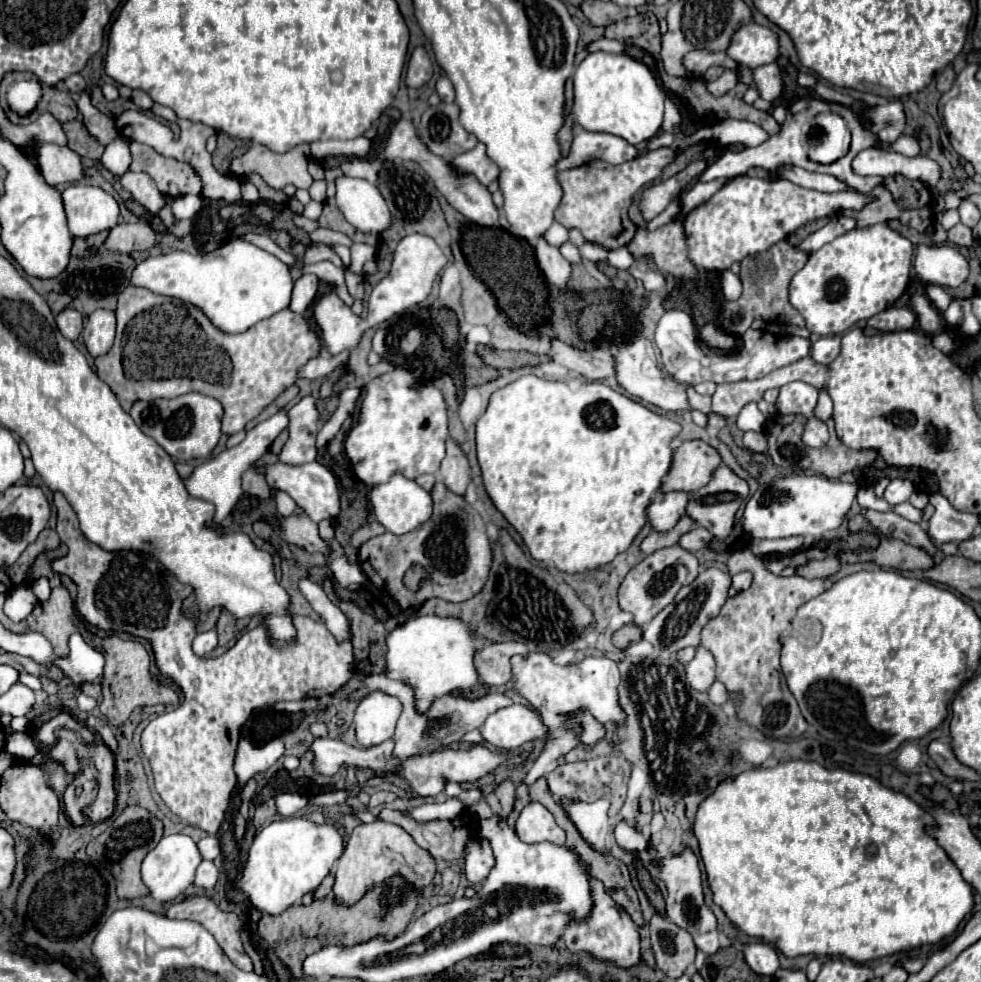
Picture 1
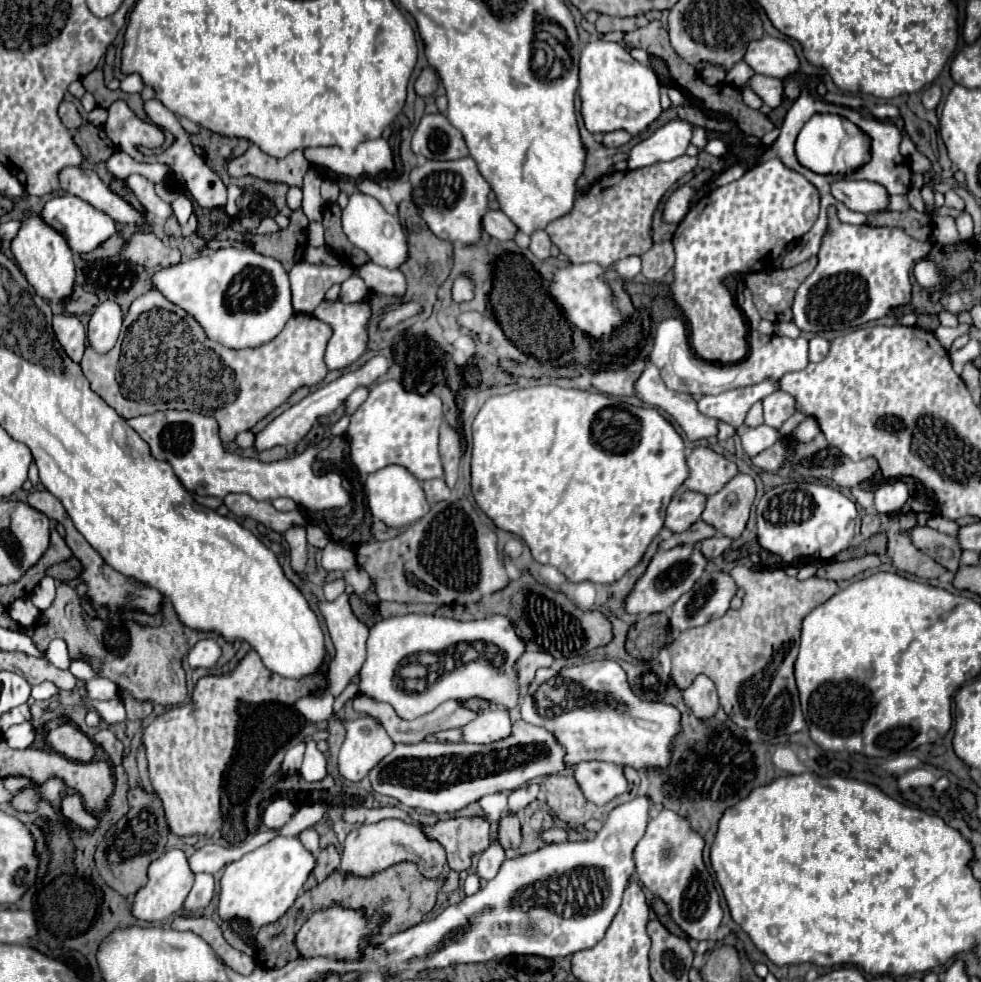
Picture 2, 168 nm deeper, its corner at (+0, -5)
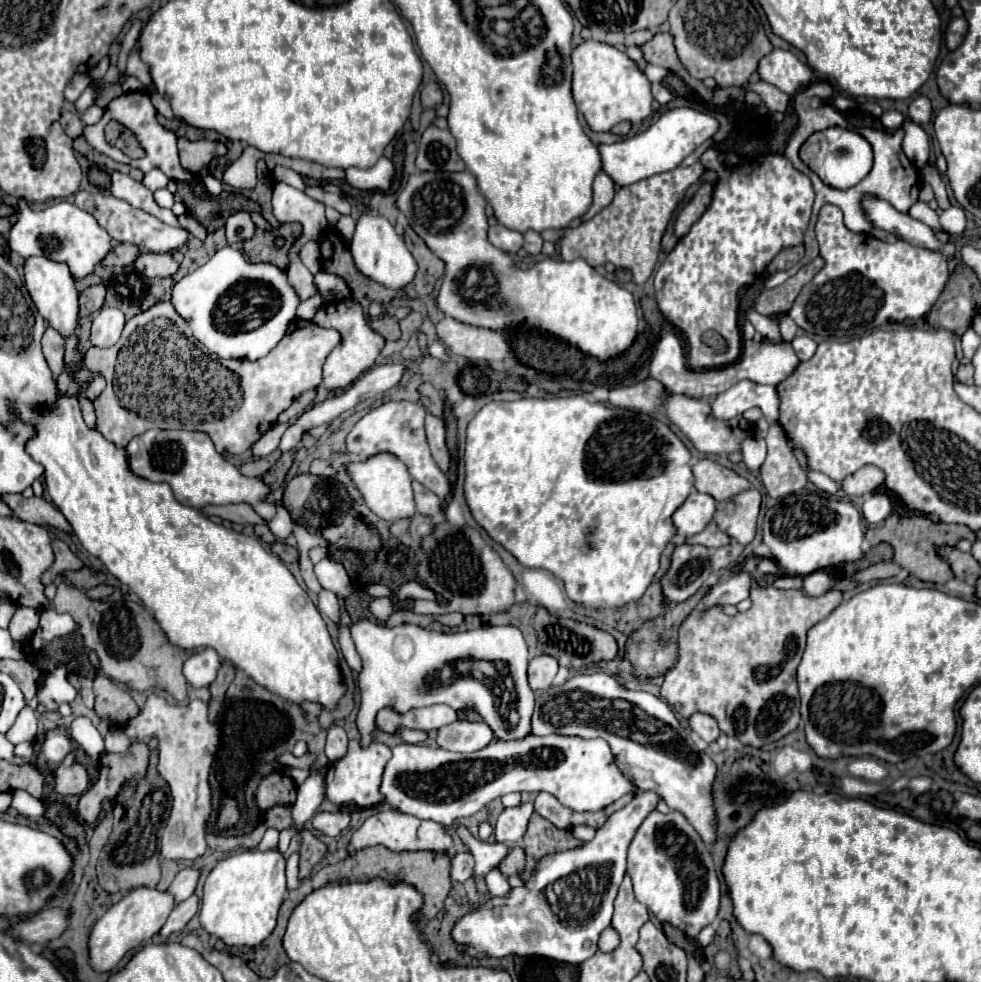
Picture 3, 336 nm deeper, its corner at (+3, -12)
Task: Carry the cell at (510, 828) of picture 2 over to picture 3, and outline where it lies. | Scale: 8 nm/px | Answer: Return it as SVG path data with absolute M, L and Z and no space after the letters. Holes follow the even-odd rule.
M515 843L511 847L511 853L507 853L507 857L503 859L503 865L499 865L499 869L507 877L513 873L521 873L523 867L525 867L525 853L523 853L523 847Z

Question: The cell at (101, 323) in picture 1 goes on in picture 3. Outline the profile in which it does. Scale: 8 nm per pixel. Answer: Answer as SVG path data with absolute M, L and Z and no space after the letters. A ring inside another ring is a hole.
M103 307L97 317L93 319L91 327L91 345L95 347L111 347L119 341L121 331L125 325L125 317L121 309Z

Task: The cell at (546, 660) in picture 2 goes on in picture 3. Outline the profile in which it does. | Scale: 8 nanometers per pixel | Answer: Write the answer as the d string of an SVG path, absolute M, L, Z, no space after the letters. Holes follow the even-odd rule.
M541 655L529 661L529 687L537 691L545 691L551 687L553 677L557 673L557 661L549 655Z

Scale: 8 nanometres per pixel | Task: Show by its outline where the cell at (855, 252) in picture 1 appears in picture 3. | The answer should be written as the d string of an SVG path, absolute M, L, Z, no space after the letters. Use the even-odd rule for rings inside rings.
M823 205L817 219L817 241L825 267L795 299L789 317L811 335L855 337L885 321L917 321L937 301L949 279L949 261L943 253L907 241L885 243L845 227L841 209Z

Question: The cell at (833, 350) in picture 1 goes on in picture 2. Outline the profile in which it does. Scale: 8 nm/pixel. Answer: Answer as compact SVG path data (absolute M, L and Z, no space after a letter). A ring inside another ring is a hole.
M812 336L808 340L808 346L810 346L810 362L820 362L828 354L830 342L822 336Z

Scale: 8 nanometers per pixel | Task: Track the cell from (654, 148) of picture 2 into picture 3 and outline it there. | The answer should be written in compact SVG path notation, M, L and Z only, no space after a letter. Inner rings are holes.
M691 107L667 111L647 131L637 133L627 139L621 139L611 145L599 145L599 153L603 159L603 171L619 187L637 183L645 177L665 173L665 171L679 167L687 155L691 155L701 143L711 139L717 131L719 131L719 121L711 115L705 115L705 113L695 111Z

